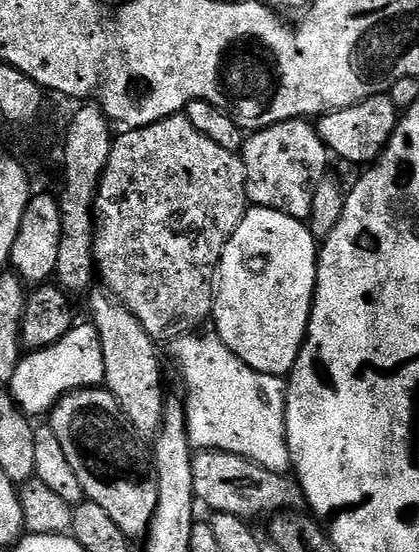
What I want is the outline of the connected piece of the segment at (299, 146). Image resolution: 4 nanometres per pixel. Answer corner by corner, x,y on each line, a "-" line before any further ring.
288,119
271,125
265,131
254,131
246,138
239,154
245,166
245,198
252,206
275,209
279,213
287,213
287,217
308,220
311,201
315,201
315,189
319,189
331,167
331,152
309,119

